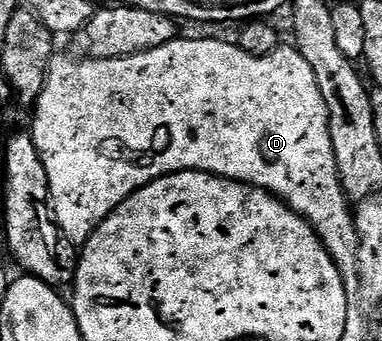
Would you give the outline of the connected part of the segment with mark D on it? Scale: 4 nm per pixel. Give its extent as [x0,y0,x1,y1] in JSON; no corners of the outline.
[31,39,359,297]

